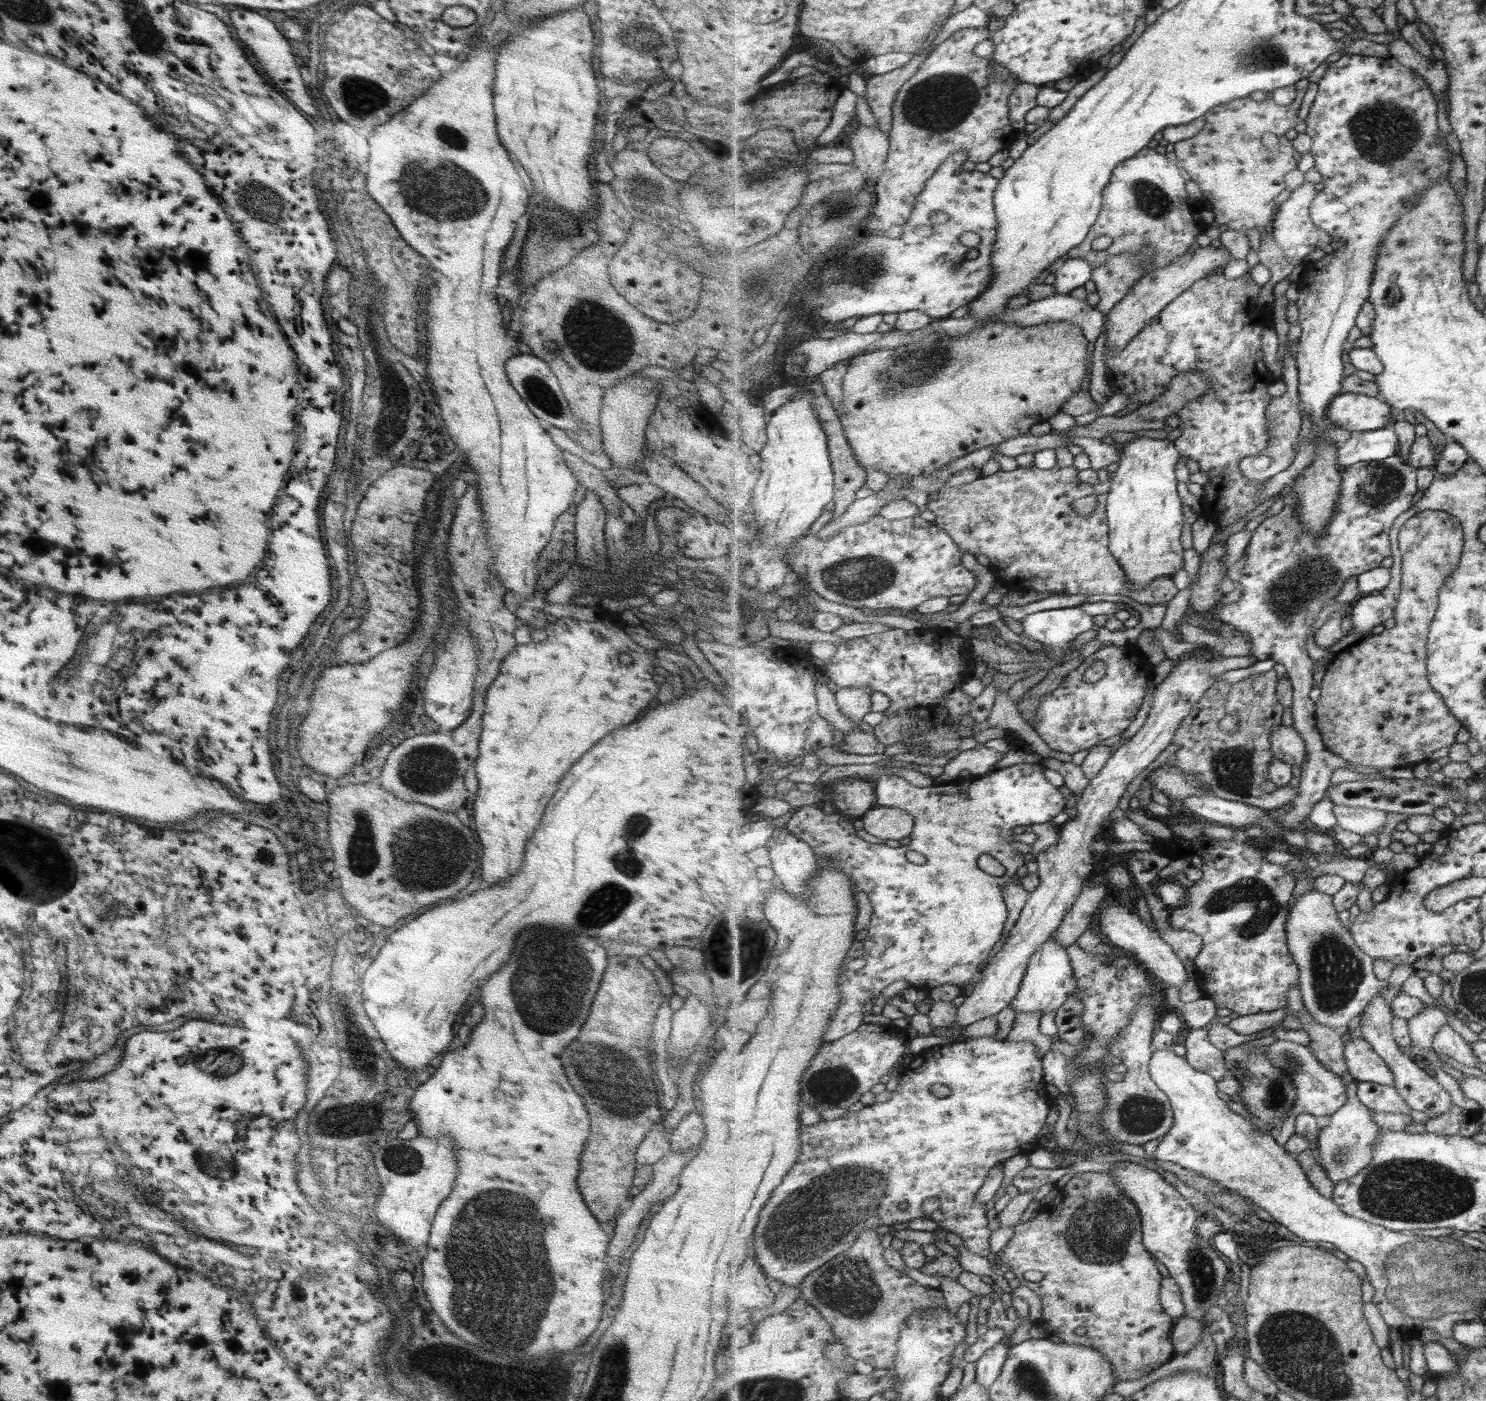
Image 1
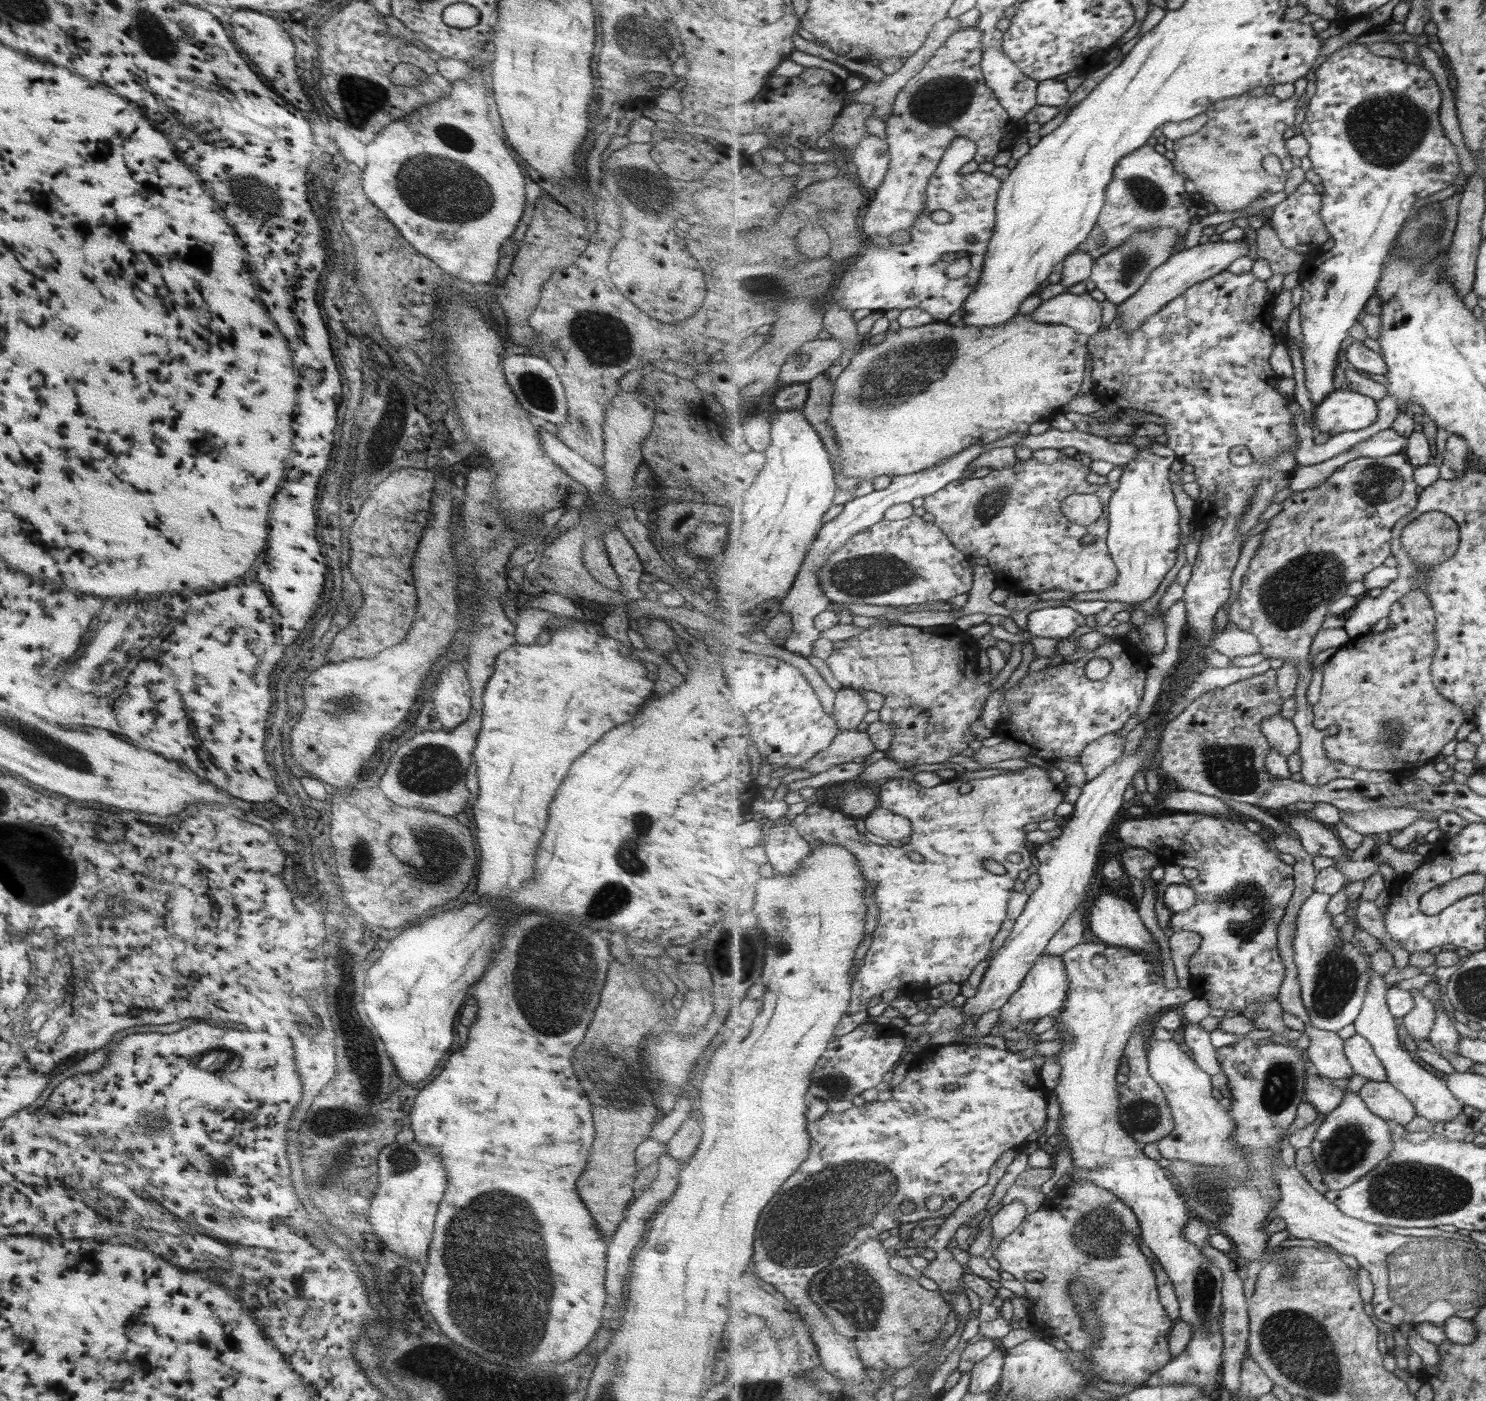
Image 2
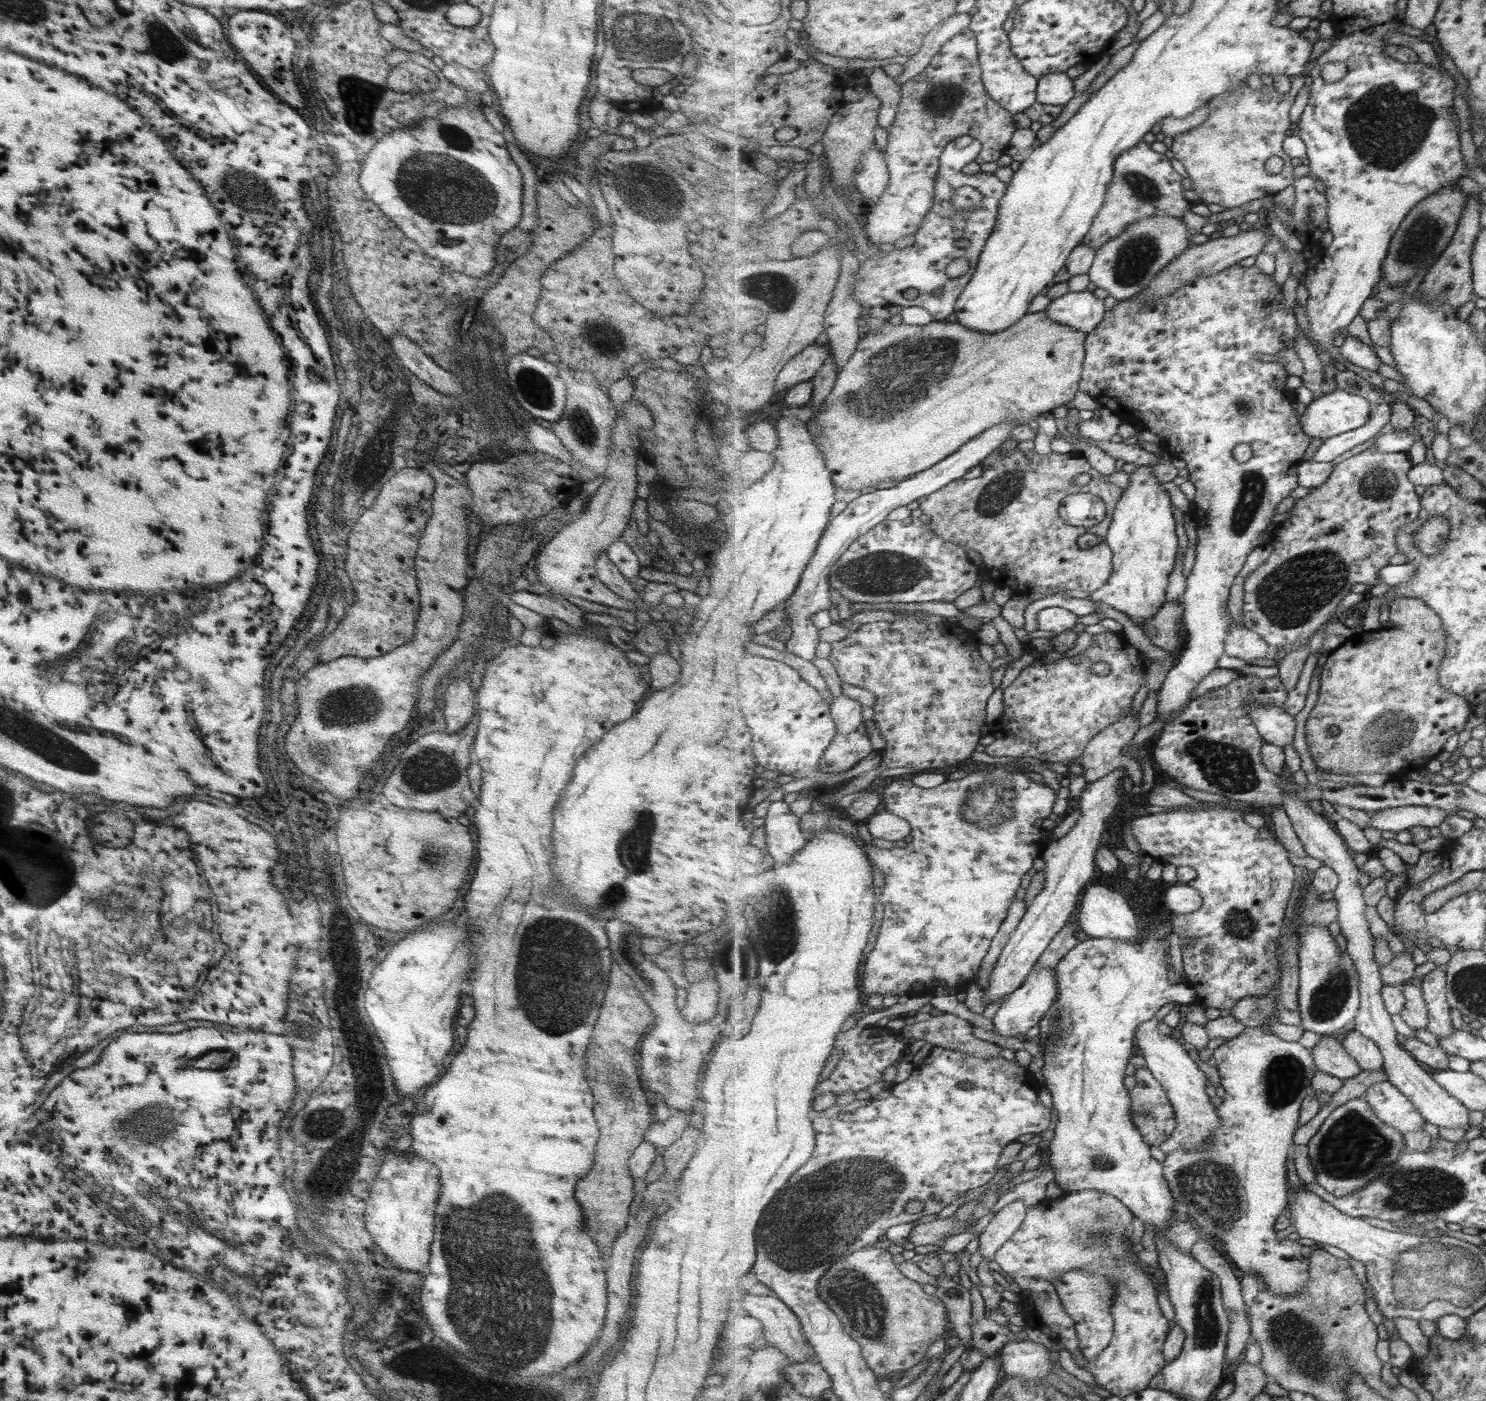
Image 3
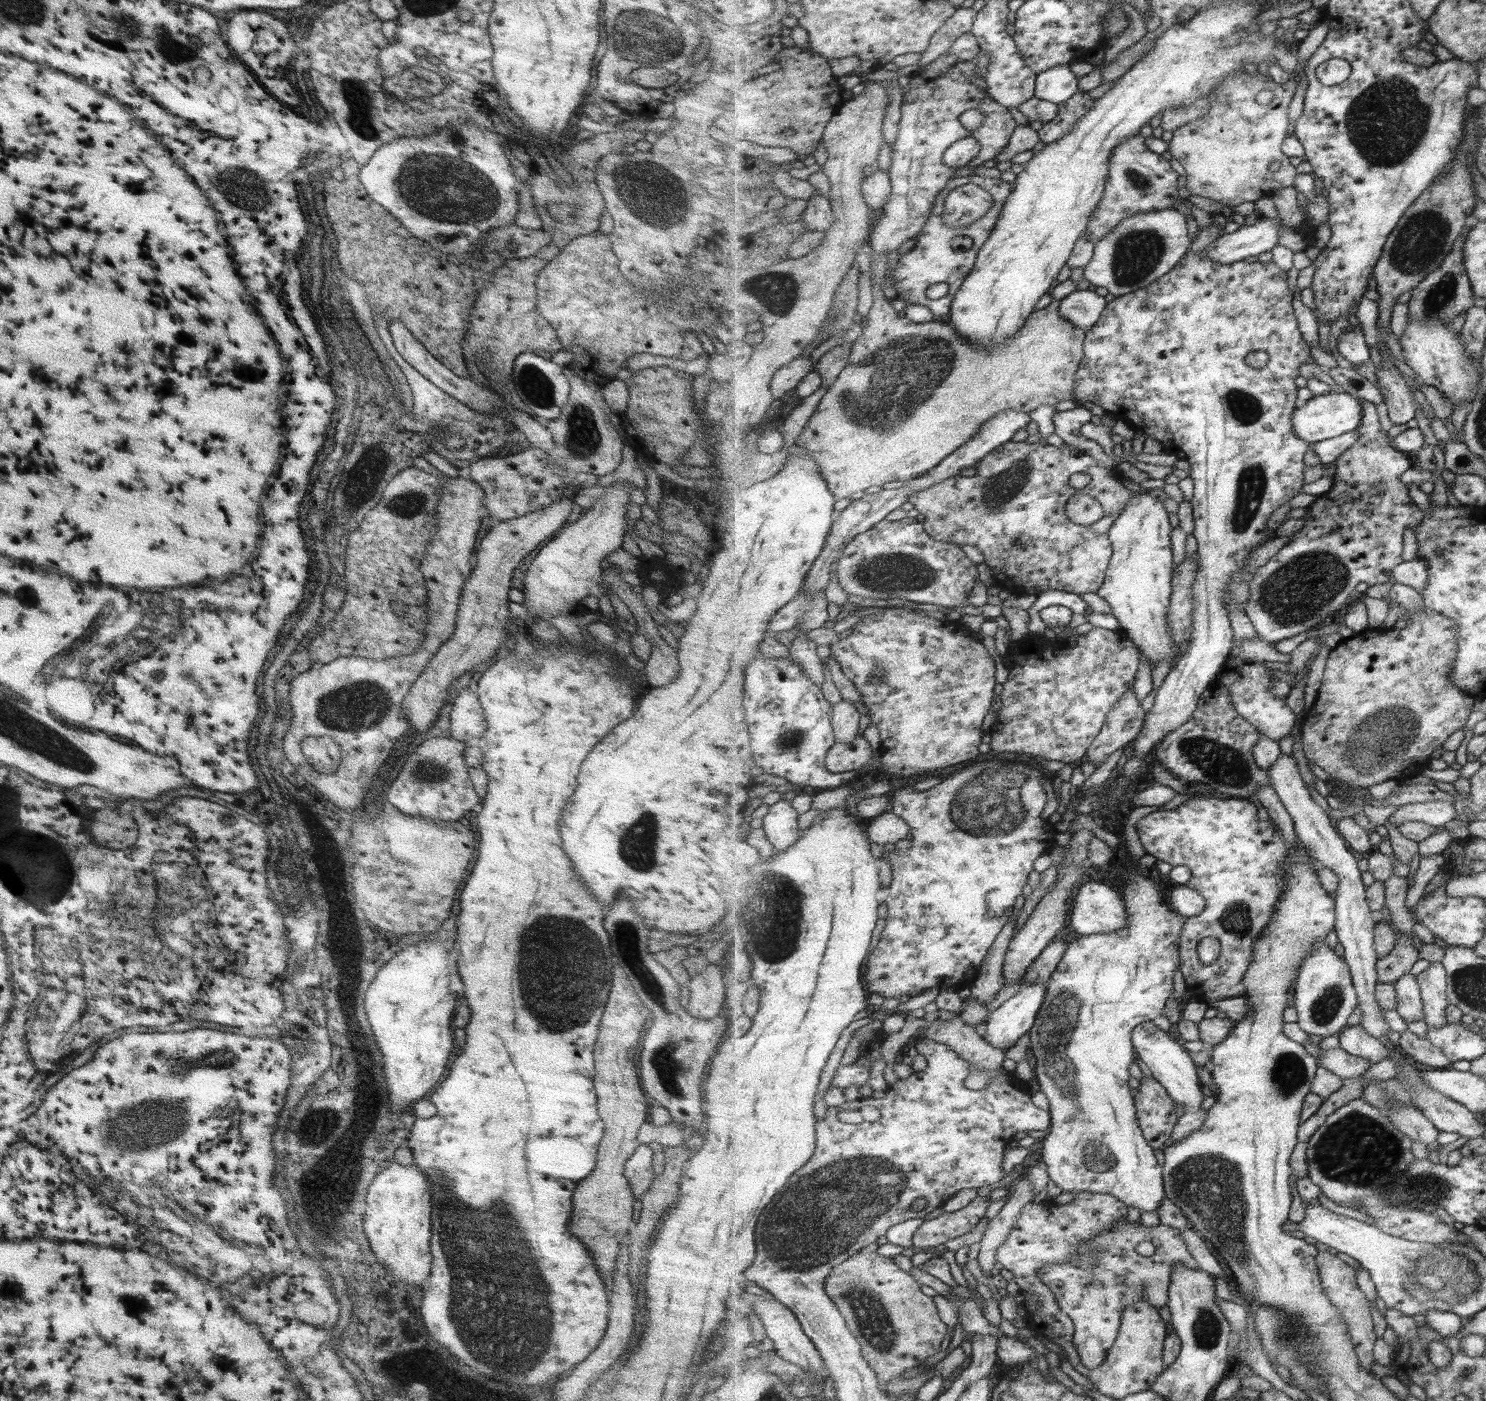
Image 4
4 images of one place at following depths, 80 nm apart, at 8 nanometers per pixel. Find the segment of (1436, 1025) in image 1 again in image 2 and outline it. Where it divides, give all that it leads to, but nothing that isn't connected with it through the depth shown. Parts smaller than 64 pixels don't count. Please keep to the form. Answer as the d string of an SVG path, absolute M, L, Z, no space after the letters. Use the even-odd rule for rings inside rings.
M1412 989L1412 995L1415 1006L1403 1019L1404 1026L1411 1037L1416 1040L1429 1041L1438 1012L1436 1012L1435 1004L1423 996L1423 992Z

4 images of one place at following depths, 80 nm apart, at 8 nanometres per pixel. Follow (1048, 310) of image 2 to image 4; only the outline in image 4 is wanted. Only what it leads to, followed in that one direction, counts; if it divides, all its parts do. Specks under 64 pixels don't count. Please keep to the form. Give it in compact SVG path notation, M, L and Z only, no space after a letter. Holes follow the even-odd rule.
M1077 289L1061 302L1060 313L1085 330L1097 324L1108 305L1105 296L1088 289Z

